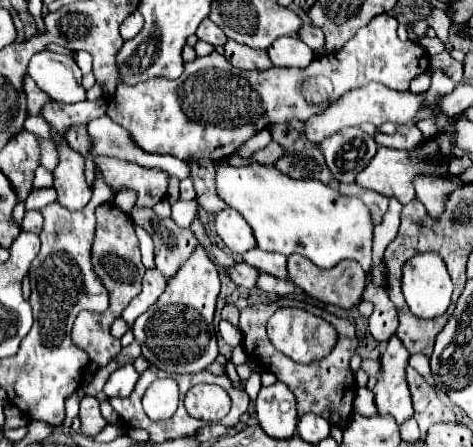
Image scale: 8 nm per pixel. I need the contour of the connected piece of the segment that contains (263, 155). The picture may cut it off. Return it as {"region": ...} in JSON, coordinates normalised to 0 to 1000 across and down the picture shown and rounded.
{"region":[[[571,318],[558,336],[545,336],[545,340],[537,345],[537,358],[550,362],[550,367],[575,367],[575,362],[584,362],[588,353],[596,353],[600,345],[605,345],[605,331],[596,331],[596,322]]]}

